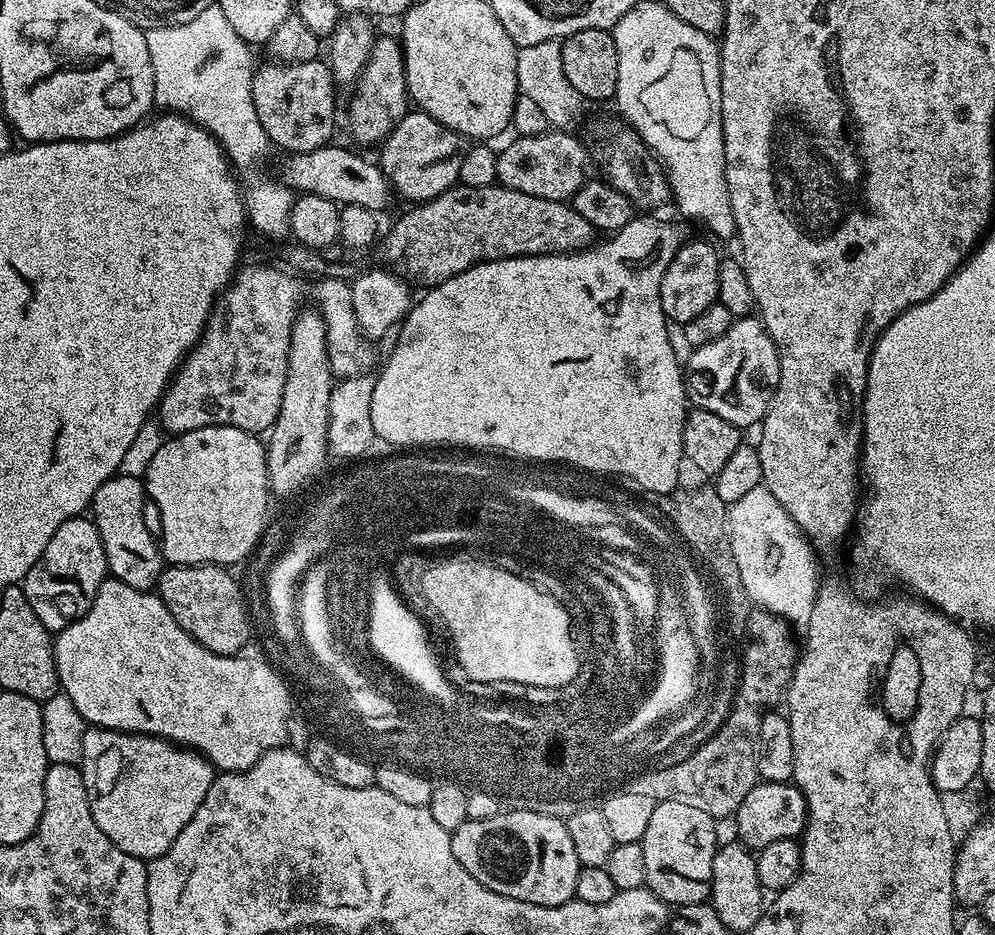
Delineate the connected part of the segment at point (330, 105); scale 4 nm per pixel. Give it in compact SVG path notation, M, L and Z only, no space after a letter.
M317 58L310 62L284 62L279 66L272 66L276 68L260 68L255 69L252 78L252 97L254 98L254 110L258 110L258 122L262 122L262 130L266 130L269 141L273 145L276 144L280 148L285 148L285 153L291 154L293 152L313 152L319 148L325 147L329 143L328 140L332 136L332 131L336 128L336 91L338 91L338 85L336 79L332 77L332 69L327 63L323 64L323 59Z

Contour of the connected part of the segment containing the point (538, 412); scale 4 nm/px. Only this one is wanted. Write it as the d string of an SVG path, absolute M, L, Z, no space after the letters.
M640 214L635 217L633 223L626 225L620 232L611 233L600 245L589 246L579 252L570 252L559 256L515 256L514 258L506 258L505 260L491 260L485 264L474 266L470 270L466 270L462 274L454 274L454 278L450 278L446 282L429 287L424 297L417 299L412 305L412 309L408 311L408 315L404 317L399 325L398 333L400 337L396 340L396 345L392 348L392 353L388 356L388 361L379 369L380 376L375 377L376 385L372 391L370 398L370 422L372 423L372 431L377 437L380 436L388 444L394 446L404 445L406 442L436 442L438 438L450 438L458 442L467 442L468 444L496 444L499 448L514 450L515 452L528 452L529 454L538 454L539 456L554 456L556 458L567 458L567 460L580 460L586 466L591 468L612 468L614 470L622 470L627 476L637 476L640 484L649 484L649 486L662 486L670 489L673 487L674 474L678 471L678 465L684 460L684 447L682 446L682 430L684 429L684 419L688 417L690 411L690 401L686 391L686 376L682 371L682 360L676 357L676 348L672 345L672 340L668 337L668 328L670 329L670 321L664 317L662 310L662 302L660 301L660 287L662 286L662 274L666 270L666 266L672 261L672 256L676 253L676 249L685 243L686 235L676 224L652 224L652 220L648 214Z

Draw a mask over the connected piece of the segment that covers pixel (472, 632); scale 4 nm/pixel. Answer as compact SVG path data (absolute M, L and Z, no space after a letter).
M444 560L428 569L420 580L420 588L429 606L444 616L452 644L460 648L456 660L461 670L480 684L507 682L543 688L566 686L576 679L582 663L572 641L574 620L572 624L569 609L530 581L489 563Z

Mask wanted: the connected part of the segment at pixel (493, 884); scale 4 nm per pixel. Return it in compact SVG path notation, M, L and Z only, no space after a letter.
M530 812L498 813L481 820L468 819L451 833L451 838L454 858L458 858L458 862L462 862L462 866L466 866L466 870L490 891L506 894L506 898L518 898L518 902L534 902L538 906L558 906L575 897L581 866L563 819Z

